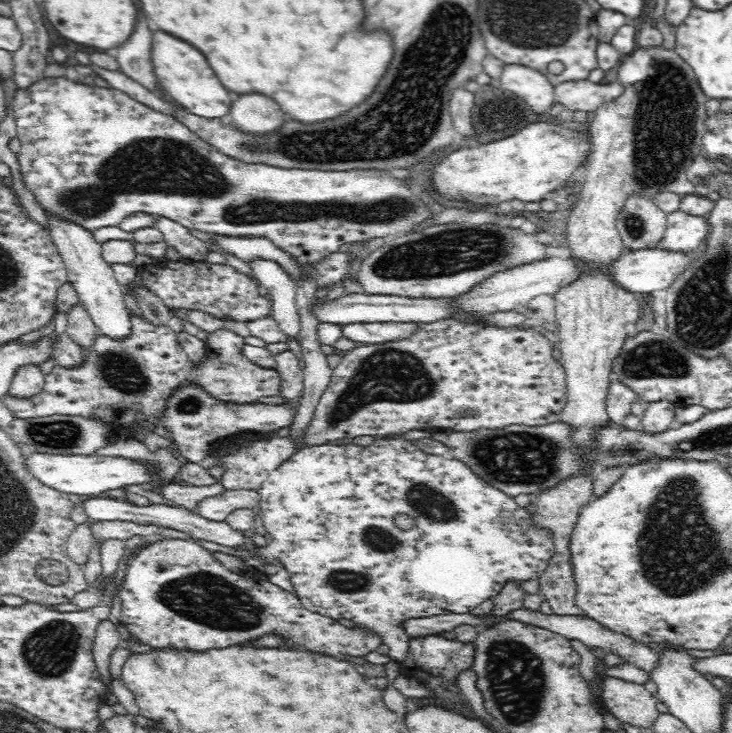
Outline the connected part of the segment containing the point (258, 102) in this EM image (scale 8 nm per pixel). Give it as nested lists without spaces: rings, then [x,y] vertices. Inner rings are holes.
[[[244,94],[244,98],[236,98],[229,112],[234,127],[244,134],[274,132],[284,122],[284,114],[276,110],[276,102],[272,102],[272,98],[264,98],[264,94]]]

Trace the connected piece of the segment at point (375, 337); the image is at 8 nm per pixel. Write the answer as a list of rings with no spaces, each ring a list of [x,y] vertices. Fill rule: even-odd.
[[[362,322],[360,324],[344,324],[343,334],[350,340],[369,345],[406,339],[418,327],[420,327],[419,322]]]

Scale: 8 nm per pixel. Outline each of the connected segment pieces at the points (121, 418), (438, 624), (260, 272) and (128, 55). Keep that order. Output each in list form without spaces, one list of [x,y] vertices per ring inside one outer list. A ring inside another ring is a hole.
[[[129,310],[131,314],[131,333],[128,334],[128,337],[124,338],[123,341],[113,341],[112,338],[104,337],[100,332],[97,333],[98,336],[94,338],[94,344],[90,347],[86,347],[83,350],[83,361],[75,367],[60,367],[58,364],[47,374],[45,375],[45,384],[42,387],[41,391],[38,394],[35,394],[33,397],[17,397],[14,395],[6,395],[3,397],[4,404],[6,408],[12,412],[15,418],[44,418],[48,416],[54,416],[56,414],[62,415],[84,415],[87,418],[99,419],[100,422],[104,424],[110,424],[113,427],[113,431],[117,434],[116,438],[133,438],[142,443],[142,436],[144,434],[156,434],[156,428],[161,427],[159,420],[163,415],[163,410],[165,409],[165,404],[167,399],[173,392],[181,387],[184,383],[194,383],[194,385],[199,385],[204,391],[207,391],[212,398],[219,399],[222,402],[234,402],[240,404],[252,404],[258,403],[260,398],[268,396],[278,396],[280,394],[280,388],[282,388],[282,375],[278,372],[276,368],[265,368],[259,365],[256,365],[248,356],[244,355],[242,348],[246,347],[245,342],[246,338],[243,338],[240,334],[229,330],[228,328],[219,328],[214,330],[214,332],[208,333],[208,338],[206,338],[205,344],[208,347],[208,354],[206,353],[206,358],[203,360],[202,364],[193,364],[189,360],[188,356],[185,356],[184,349],[181,348],[181,345],[177,340],[177,332],[174,329],[170,328],[169,325],[160,325],[154,324],[144,318],[143,315],[138,315],[136,312]]]
[[[444,614],[432,616],[429,618],[411,619],[410,622],[404,623],[406,633],[410,638],[422,638],[425,635],[441,635],[458,628],[458,626],[474,626],[477,628],[484,627],[488,616],[477,616],[476,614]]]
[[[252,260],[250,264],[259,283],[268,289],[271,300],[271,315],[282,331],[297,338],[301,322],[296,306],[296,283],[282,270],[282,267],[269,260]]]
[[[140,16],[140,24],[138,24],[136,32],[130,36],[130,40],[126,44],[122,44],[122,48],[112,48],[108,53],[116,56],[122,73],[128,74],[128,77],[154,92],[160,86],[154,75],[152,58],[150,58],[152,32],[146,28],[148,28],[148,24]]]

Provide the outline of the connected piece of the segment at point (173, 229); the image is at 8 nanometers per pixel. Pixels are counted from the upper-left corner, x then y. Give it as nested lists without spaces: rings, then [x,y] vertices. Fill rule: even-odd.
[[[155,217],[155,227],[162,232],[165,241],[180,252],[182,257],[204,259],[211,248],[202,239],[190,235],[189,228],[166,217]]]

